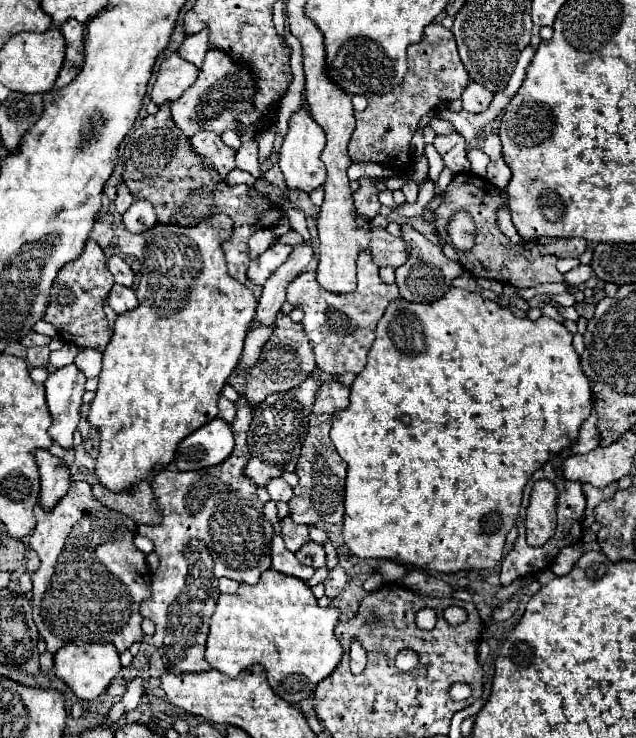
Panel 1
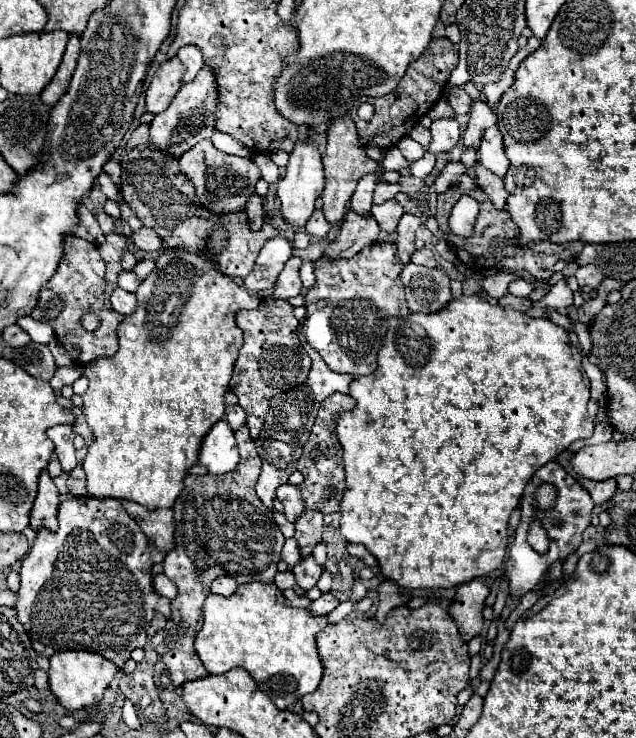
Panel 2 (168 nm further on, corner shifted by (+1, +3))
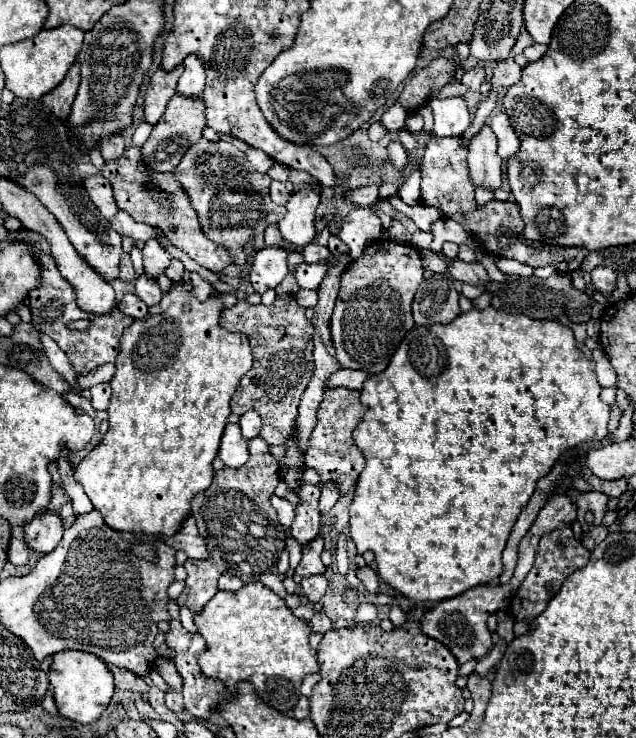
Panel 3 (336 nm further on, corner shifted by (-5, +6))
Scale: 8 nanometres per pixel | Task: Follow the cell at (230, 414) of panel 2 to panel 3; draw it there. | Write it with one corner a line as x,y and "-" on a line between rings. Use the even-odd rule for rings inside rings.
244,412
244,414
240,416
240,422
238,422
238,424
240,424
242,436
244,436
246,440
258,436
258,432
260,432
260,416
258,416
256,412

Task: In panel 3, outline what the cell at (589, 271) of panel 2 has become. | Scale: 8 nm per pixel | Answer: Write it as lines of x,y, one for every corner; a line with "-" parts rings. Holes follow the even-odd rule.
608,266
594,268
594,270
590,272
590,276
592,276
592,286
594,286
598,292
602,292
602,294
612,292
614,286
616,286
616,272
614,272
612,268
608,268

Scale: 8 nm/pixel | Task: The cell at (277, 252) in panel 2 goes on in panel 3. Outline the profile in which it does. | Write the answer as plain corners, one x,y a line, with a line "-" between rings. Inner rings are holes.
266,246
256,252
248,280
258,294
276,288
288,274
288,252
282,246

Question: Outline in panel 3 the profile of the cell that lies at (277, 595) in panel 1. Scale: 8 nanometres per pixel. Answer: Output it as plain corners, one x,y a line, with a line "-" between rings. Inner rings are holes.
252,582
252,584
244,584
240,590
236,592
218,592
200,614
194,616
194,624
198,628
198,632
204,636
206,640
206,652
198,658
198,664
202,668
202,672
206,676
218,678
226,684
228,690
236,690
236,682
238,680
248,680
254,684
258,696
270,704
272,708
280,710
280,712
290,712
298,698
300,698
300,684
308,674
316,674
320,668
318,664
318,656
314,652
314,648
310,646
310,632
312,626
310,622
296,618
292,614
292,610
286,606
286,602
282,598
278,598
270,588
266,588
262,582

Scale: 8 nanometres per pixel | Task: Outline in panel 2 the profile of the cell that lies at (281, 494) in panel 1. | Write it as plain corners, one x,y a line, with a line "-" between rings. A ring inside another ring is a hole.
286,483
284,487
278,487
276,493
278,493
278,499
280,499
282,505
284,505
284,515
286,515
286,519
288,519
290,523
294,523
294,521
304,513
304,509
306,509
304,499
302,499
302,495
300,495
300,489
298,489
296,485

